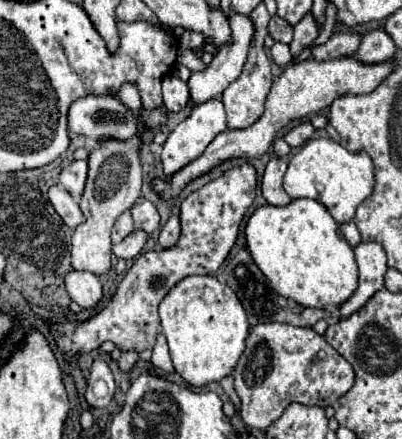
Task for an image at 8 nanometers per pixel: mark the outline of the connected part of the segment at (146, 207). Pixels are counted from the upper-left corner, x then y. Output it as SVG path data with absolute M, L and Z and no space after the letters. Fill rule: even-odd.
M142 201L142 203L136 203L132 209L130 209L132 217L134 217L134 227L136 229L142 229L146 233L152 233L154 229L158 229L160 225L160 215L156 211L156 207L150 203L150 201Z

